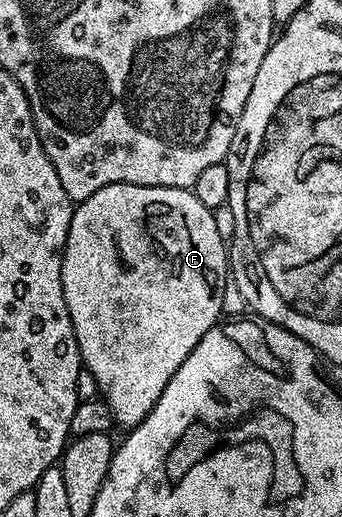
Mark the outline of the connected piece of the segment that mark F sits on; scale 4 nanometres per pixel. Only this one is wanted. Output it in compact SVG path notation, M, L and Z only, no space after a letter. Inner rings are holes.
M110 184L106 188L98 188L98 192L94 192L94 196L90 196L86 201L79 203L72 211L72 219L70 220L70 232L68 239L64 245L64 259L62 260L62 288L66 296L66 308L70 308L70 320L74 324L74 332L78 340L78 348L80 349L80 361L83 369L88 370L94 376L96 381L96 389L102 395L108 407L112 410L112 416L117 427L133 428L143 420L143 418L151 412L154 404L158 404L158 400L162 396L162 392L166 388L166 384L170 384L170 380L174 376L174 372L182 364L182 360L186 360L186 356L190 356L190 352L194 352L194 348L198 344L198 340L202 340L202 336L206 336L206 332L210 332L210 328L214 328L216 323L221 321L222 315L226 310L226 291L230 286L230 250L226 245L226 241L218 234L217 225L213 211L206 208L206 204L202 204L202 200L198 200L198 196L193 194L191 189L183 186L139 186L138 184Z

